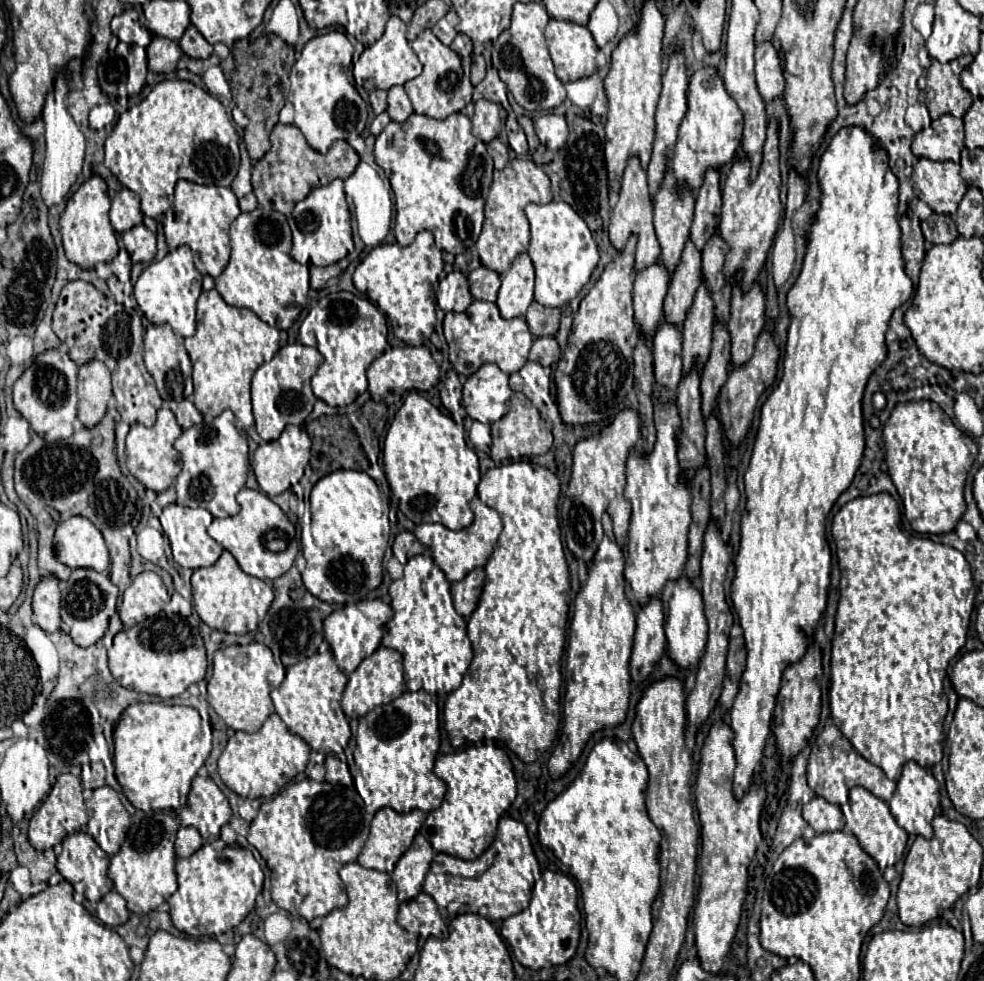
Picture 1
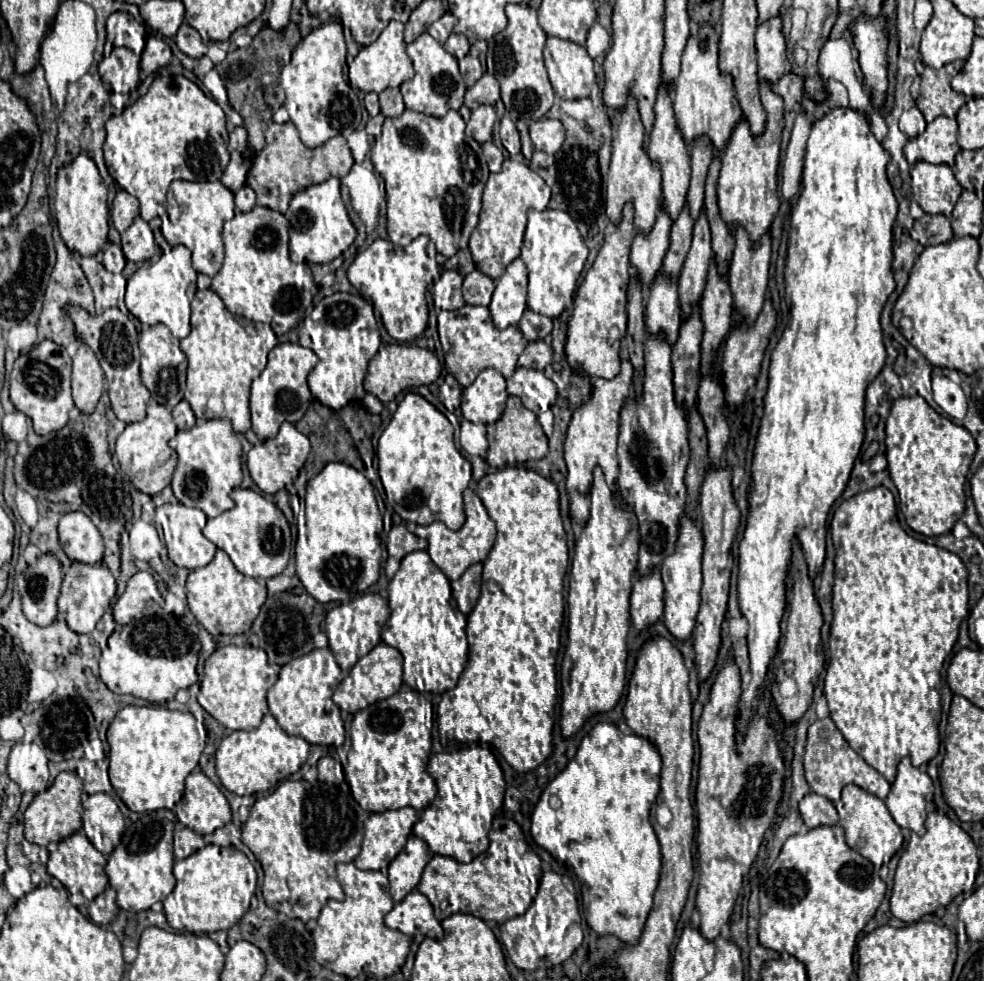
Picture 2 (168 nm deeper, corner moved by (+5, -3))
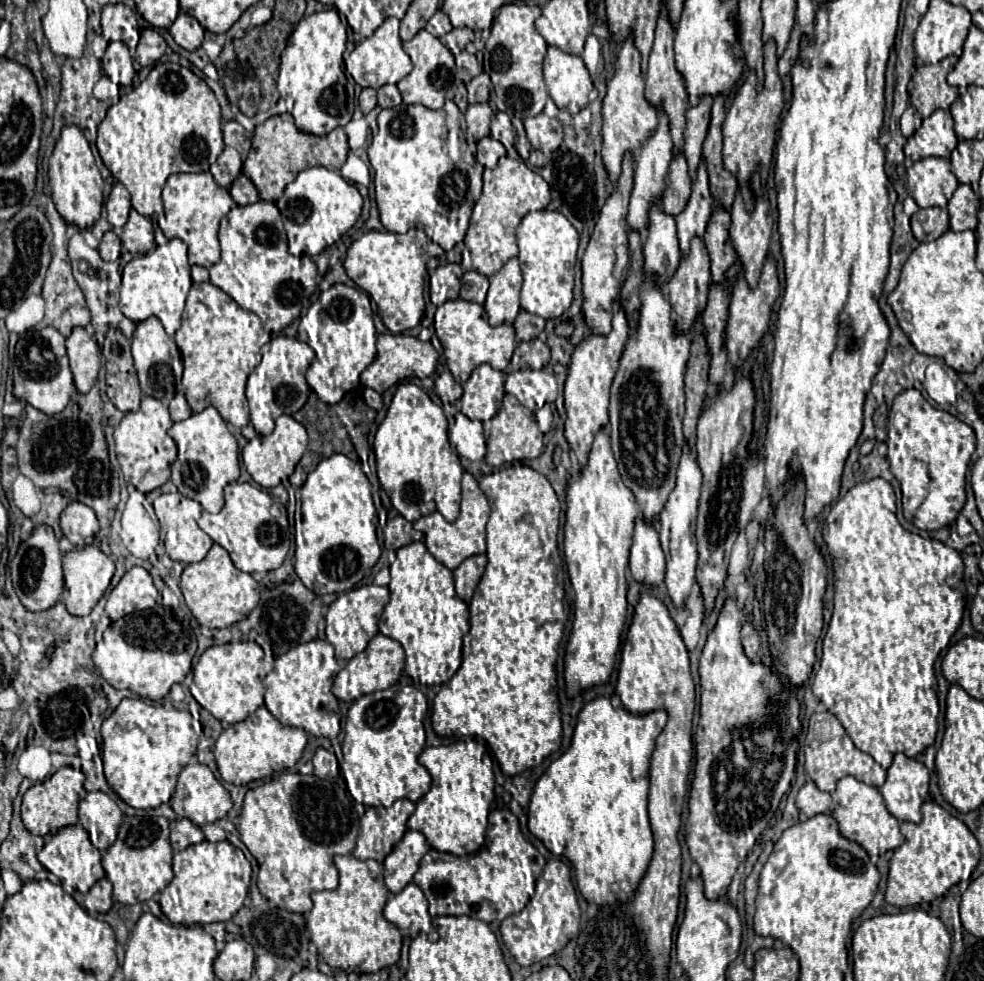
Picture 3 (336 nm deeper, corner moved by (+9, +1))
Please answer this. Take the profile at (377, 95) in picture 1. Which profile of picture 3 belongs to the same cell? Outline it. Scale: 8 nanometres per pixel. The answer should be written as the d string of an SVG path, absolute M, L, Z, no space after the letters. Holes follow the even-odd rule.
M364 88L358 96L358 104L360 104L360 110L364 114L368 114L376 106L376 90L374 88Z

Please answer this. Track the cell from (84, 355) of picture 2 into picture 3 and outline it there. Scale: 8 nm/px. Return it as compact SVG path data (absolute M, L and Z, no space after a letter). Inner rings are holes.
M72 328L72 334L66 338L66 350L76 388L80 392L88 392L94 386L100 370L98 342L88 336L86 328Z

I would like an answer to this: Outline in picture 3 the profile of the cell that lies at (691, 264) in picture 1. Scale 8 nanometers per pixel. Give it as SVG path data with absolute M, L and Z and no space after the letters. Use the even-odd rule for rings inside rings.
M674 154L668 174L666 174L666 188L662 194L662 206L664 212L668 214L678 214L684 210L688 196L690 196L690 188L692 188L692 180L688 176L688 166L686 166L686 158L684 154Z

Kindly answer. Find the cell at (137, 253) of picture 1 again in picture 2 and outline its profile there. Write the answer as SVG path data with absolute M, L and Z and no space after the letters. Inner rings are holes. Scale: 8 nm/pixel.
M140 216L132 222L132 226L122 234L122 250L126 260L130 262L146 262L154 256L154 236L148 226Z

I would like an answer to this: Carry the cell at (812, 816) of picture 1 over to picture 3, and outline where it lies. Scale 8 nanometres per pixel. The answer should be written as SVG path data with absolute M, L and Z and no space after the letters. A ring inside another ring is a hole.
M808 780L800 788L800 792L796 796L796 806L808 818L812 818L816 814L830 814L830 810L832 810L832 796L828 792L818 790L816 784L812 780Z

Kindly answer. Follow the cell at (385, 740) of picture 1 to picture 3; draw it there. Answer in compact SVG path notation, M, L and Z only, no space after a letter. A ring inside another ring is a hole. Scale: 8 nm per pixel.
M394 684L386 690L360 696L348 710L344 740L342 742L343 762L340 765L348 792L356 803L366 807L390 807L400 798L418 802L430 788L432 778L428 770L418 762L418 754L424 750L424 719L428 715L429 704L426 696L414 686Z

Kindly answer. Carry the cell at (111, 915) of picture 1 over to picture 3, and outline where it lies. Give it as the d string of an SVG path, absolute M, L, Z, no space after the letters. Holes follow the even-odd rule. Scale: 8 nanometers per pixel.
M108 878L98 880L90 888L90 892L86 894L84 906L86 906L90 916L98 916L98 914L104 914L110 910L110 906L112 906L112 884Z

